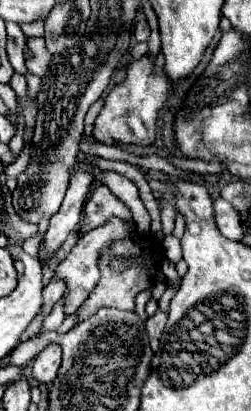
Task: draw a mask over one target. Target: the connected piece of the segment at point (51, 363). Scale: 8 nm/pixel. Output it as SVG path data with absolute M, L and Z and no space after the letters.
M49 344L35 360L33 360L33 376L39 380L39 382L53 382L57 372L59 372L59 366L61 366L61 348L59 344Z

